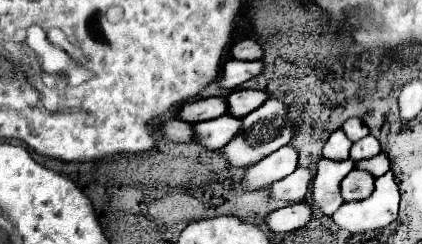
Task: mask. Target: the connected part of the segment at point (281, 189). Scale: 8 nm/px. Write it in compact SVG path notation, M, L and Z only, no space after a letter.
M298 166L290 176L274 182L270 186L270 192L274 198L278 198L280 202L288 202L288 204L294 204L294 202L300 202L304 200L308 188L310 188L310 182L312 182L314 174L310 168L302 168Z

